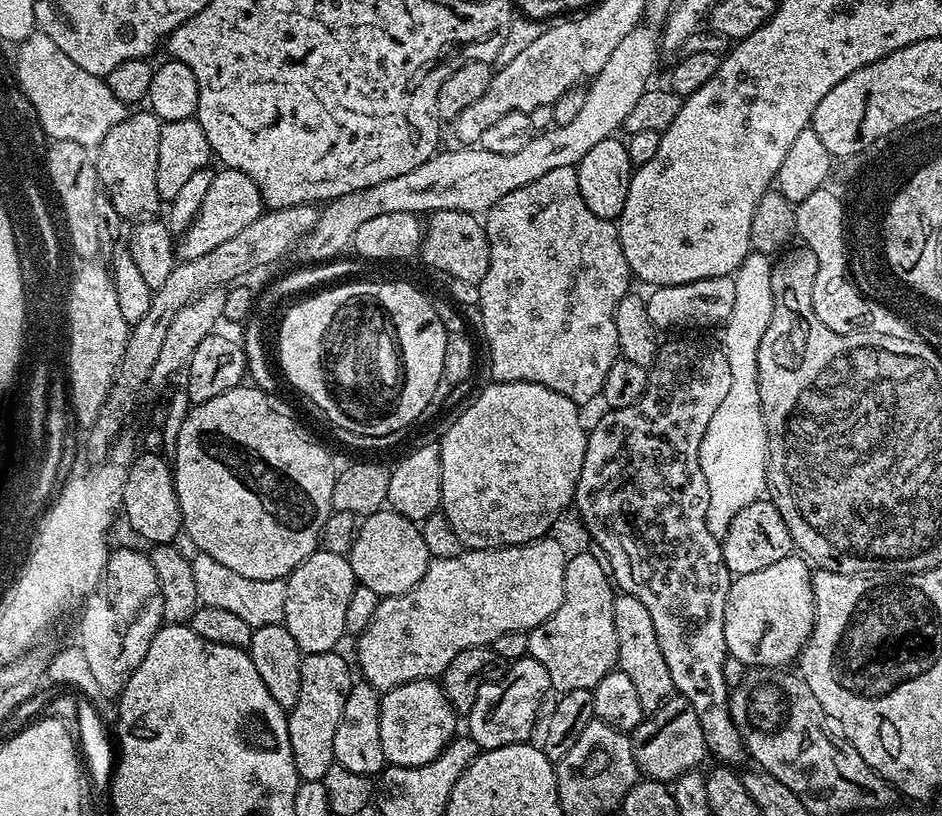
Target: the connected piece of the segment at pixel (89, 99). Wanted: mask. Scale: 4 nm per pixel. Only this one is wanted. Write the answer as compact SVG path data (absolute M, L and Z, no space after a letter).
M33 31L32 35L19 41L17 48L20 49L14 63L16 82L32 103L45 137L78 142L92 150L106 138L106 134L110 134L110 130L114 130L114 126L118 126L118 122L124 120L126 105L110 94L107 79L82 70L82 66L54 46L45 32Z

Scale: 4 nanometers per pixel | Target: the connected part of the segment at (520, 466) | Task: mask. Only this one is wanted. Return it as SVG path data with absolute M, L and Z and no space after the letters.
M492 382L489 385L489 388L445 430L444 437L438 440L440 461L442 462L440 506L445 518L450 522L450 526L454 526L454 534L458 534L458 538L468 550L474 548L506 548L509 544L529 544L532 540L547 537L552 524L565 514L566 509L573 503L576 483L580 477L584 455L588 449L588 437L582 423L579 422L580 409L570 398L566 398L541 384Z

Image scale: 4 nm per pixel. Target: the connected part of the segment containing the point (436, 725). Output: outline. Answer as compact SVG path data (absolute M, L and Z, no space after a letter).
M435 679L406 682L383 693L380 698L380 737L382 754L389 765L398 768L422 766L434 758L457 735L458 713Z

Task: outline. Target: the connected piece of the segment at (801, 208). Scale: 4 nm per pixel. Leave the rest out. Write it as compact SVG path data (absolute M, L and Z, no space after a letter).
M804 201L795 205L796 236L810 250L814 250L814 258L818 258L818 274L814 278L814 294L812 305L814 314L818 314L818 322L826 326L826 330L834 330L834 334L850 334L867 329L872 320L874 304L856 288L850 275L850 244L846 239L846 206L838 206L836 210L824 210L820 220L814 220L810 214L812 206Z

